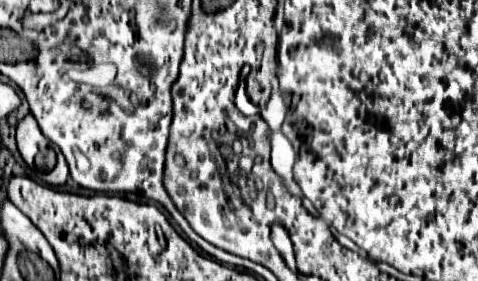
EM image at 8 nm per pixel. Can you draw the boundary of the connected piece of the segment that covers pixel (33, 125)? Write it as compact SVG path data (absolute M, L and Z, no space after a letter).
M27 114L19 126L17 126L17 148L29 168L35 170L35 160L33 154L39 154L41 148L49 148L50 141L41 134L35 118Z

